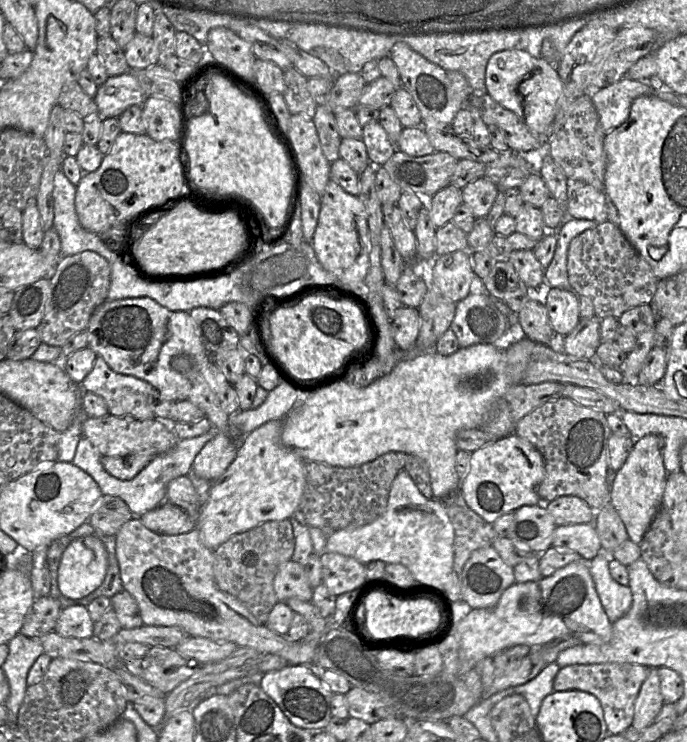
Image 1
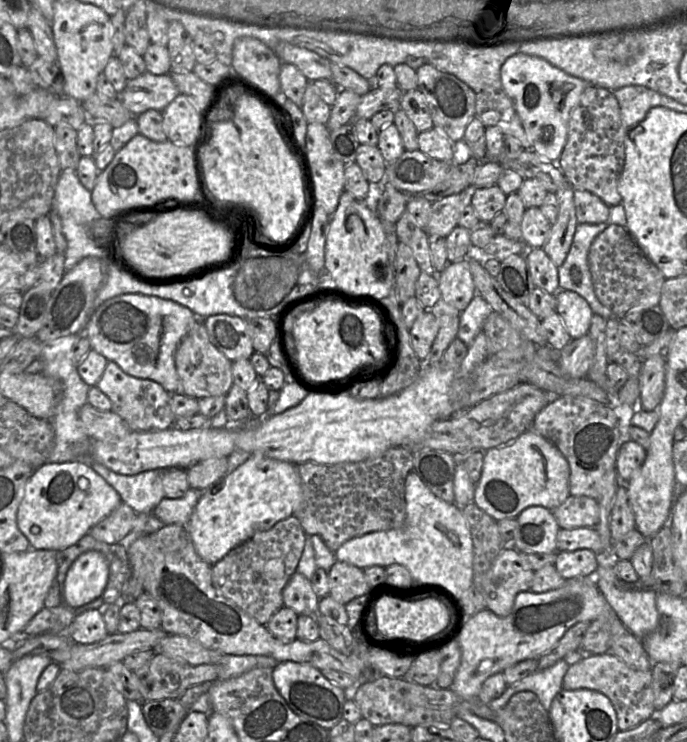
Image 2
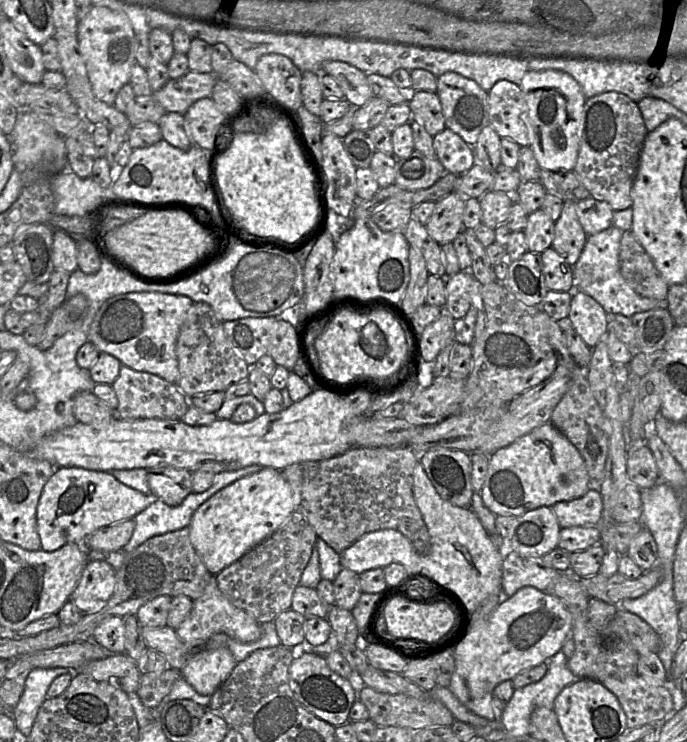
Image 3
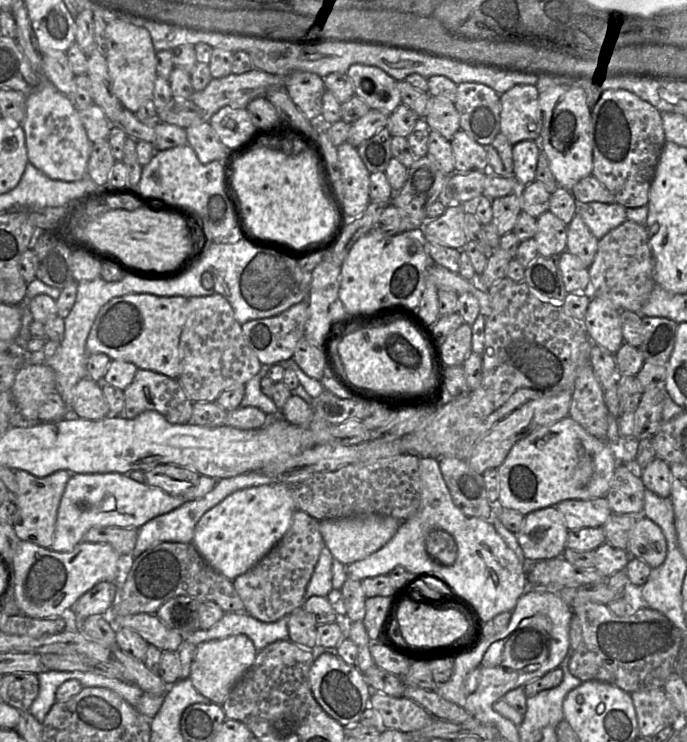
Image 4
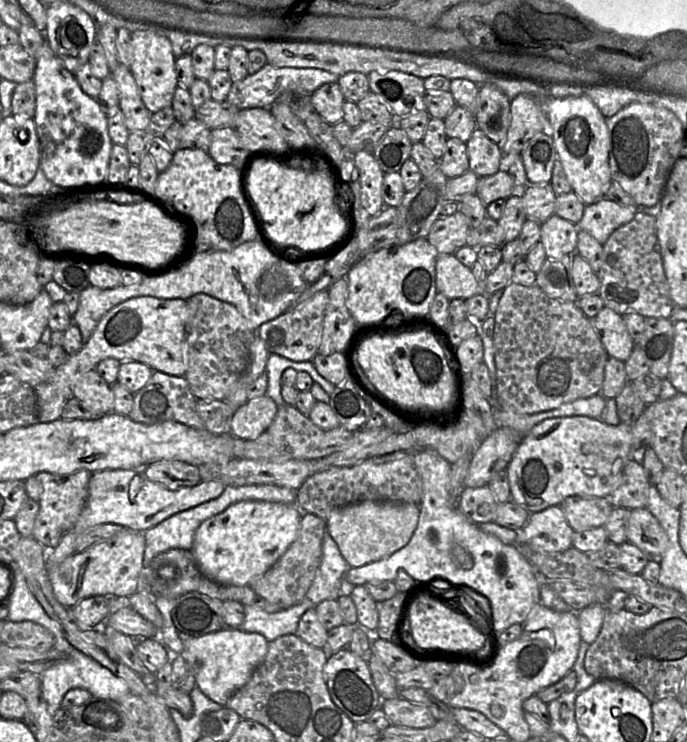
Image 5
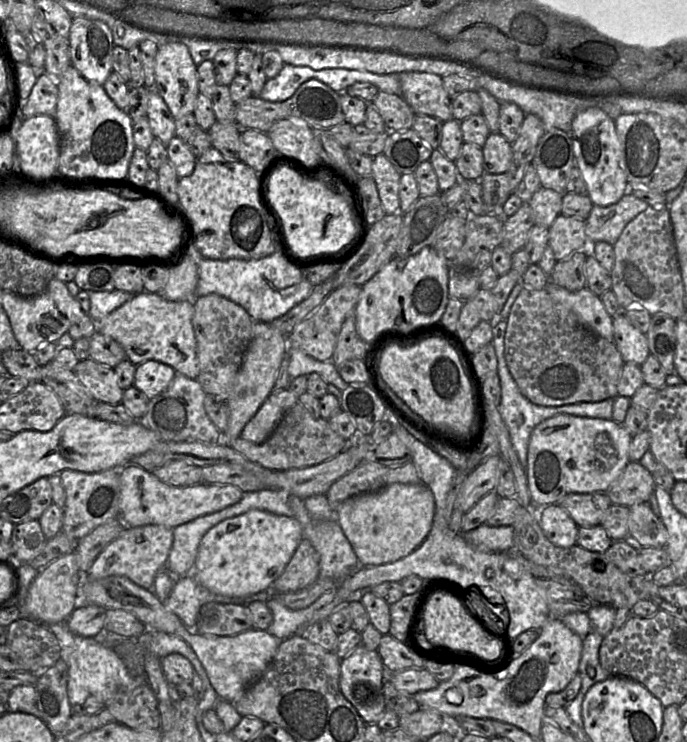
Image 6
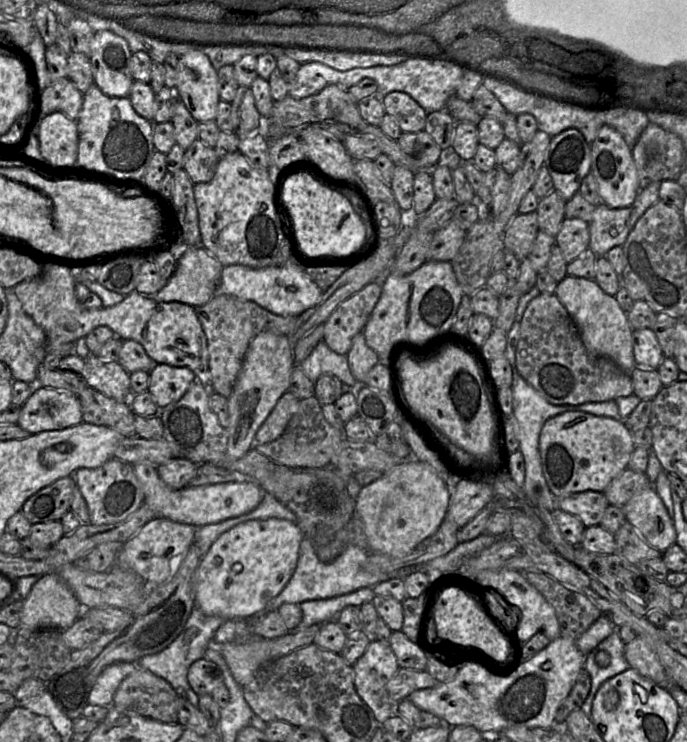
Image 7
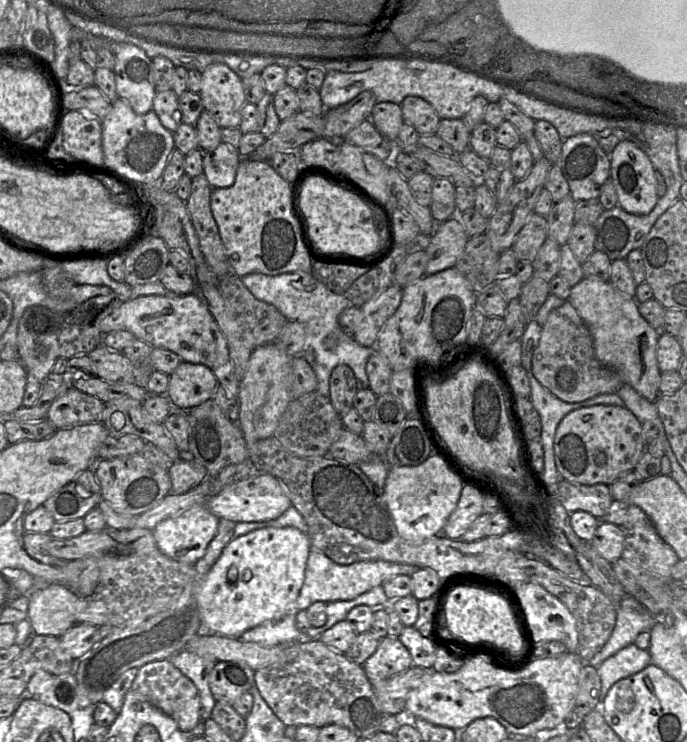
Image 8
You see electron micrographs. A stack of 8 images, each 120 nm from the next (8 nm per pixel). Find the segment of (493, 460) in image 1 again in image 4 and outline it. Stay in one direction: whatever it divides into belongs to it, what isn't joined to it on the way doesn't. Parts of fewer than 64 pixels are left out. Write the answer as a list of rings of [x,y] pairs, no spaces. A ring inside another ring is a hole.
[[[569,416],[533,430],[511,448],[503,463],[497,468],[500,480],[499,506],[527,515],[538,509],[556,506],[564,500],[605,497],[619,465],[615,456],[615,446],[616,443],[589,434]]]

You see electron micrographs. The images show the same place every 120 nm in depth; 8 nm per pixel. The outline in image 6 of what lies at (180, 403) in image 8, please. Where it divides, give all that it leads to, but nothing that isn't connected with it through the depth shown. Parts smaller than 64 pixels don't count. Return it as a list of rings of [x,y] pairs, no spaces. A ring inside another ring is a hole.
[[[148,360],[136,366],[133,386],[151,399],[169,386],[175,374],[176,371],[171,366]]]

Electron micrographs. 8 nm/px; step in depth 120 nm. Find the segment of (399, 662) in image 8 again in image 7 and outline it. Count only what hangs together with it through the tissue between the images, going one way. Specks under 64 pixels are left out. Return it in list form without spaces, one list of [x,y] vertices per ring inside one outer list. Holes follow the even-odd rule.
[[[377,640],[371,641],[365,653],[353,665],[355,689],[380,724],[395,713],[387,683],[399,668],[389,643]]]

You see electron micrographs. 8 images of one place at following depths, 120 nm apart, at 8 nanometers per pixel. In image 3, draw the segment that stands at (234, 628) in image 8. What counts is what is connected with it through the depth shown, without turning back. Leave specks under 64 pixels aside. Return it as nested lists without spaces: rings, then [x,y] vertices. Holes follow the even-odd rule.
[[[263,468],[222,488],[195,511],[189,525],[191,543],[209,572],[217,575],[281,527],[298,510],[300,500],[300,492],[294,491],[281,470]]]

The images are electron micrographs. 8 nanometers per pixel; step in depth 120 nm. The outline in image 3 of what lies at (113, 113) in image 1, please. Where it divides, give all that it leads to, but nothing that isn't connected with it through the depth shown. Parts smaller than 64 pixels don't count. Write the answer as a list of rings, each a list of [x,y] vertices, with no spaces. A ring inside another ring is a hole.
[[[189,71],[177,79],[170,79],[151,96],[166,112],[184,114],[194,102],[210,96],[217,80],[214,73]]]

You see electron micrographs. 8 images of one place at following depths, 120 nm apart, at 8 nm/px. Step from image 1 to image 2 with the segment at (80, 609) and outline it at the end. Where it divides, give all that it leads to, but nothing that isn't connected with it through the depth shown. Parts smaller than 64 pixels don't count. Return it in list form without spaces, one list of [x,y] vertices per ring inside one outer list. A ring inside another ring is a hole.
[[[89,609],[75,615],[68,627],[68,637],[74,643],[91,644],[103,640],[108,634],[98,609]]]

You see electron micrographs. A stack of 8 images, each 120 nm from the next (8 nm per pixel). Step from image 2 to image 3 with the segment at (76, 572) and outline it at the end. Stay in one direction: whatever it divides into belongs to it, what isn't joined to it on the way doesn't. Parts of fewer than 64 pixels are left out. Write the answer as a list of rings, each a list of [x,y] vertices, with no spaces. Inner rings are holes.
[[[91,560],[83,570],[71,599],[83,614],[102,609],[116,587],[116,570],[105,560]]]

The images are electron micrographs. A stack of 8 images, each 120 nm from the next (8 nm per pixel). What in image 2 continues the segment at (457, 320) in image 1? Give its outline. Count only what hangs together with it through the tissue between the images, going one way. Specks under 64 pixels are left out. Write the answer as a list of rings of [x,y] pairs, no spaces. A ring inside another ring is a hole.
[[[479,294],[475,295],[469,305],[460,312],[457,337],[468,347],[478,334],[483,331],[488,316],[494,312],[491,306]]]

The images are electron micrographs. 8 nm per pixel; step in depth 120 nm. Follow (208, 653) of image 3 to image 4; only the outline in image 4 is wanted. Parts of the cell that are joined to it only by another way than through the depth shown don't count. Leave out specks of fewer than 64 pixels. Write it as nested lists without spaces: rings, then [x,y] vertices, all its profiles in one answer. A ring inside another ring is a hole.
[[[243,634],[204,642],[196,648],[189,680],[200,694],[222,705],[234,685],[252,667],[257,653],[253,641]]]

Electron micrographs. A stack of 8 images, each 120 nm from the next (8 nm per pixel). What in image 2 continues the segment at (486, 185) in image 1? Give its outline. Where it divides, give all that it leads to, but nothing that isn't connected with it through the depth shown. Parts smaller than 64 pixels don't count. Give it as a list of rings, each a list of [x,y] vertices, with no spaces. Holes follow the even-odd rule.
[[[497,186],[473,188],[468,202],[473,206],[480,221],[490,223],[505,206],[507,195]]]

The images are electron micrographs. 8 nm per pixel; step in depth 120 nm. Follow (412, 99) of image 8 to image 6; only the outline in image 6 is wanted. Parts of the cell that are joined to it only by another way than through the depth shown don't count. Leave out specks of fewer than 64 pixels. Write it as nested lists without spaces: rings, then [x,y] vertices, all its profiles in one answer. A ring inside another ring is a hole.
[[[379,91],[374,100],[368,103],[372,103],[372,105],[378,111],[388,131],[394,132],[412,129],[416,114],[400,96]]]

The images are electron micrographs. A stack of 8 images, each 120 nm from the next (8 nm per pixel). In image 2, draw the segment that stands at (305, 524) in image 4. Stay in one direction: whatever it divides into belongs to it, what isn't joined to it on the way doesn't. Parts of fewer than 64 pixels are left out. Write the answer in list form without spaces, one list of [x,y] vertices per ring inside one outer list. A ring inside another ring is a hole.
[[[294,515],[278,521],[268,530],[256,532],[212,565],[214,587],[259,623],[266,625],[272,615],[284,606],[282,592],[297,571],[306,535],[299,519]]]

